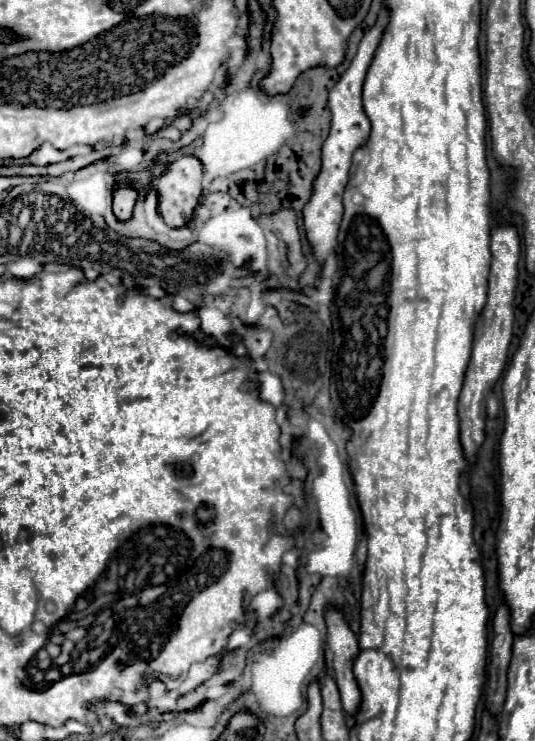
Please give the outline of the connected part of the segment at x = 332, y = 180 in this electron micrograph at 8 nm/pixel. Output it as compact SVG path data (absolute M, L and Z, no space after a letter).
M383 6L375 26L369 32L365 32L363 40L359 44L359 50L357 50L353 62L349 64L347 72L339 78L339 82L329 92L331 130L329 130L327 140L323 142L321 172L313 182L311 198L303 208L303 228L305 228L307 240L313 248L313 256L321 264L325 264L325 260L329 258L329 254L335 252L335 246L337 246L337 232L339 232L341 216L343 216L341 196L343 196L343 190L345 190L345 184L347 184L347 176L349 176L349 168L351 168L351 156L353 156L355 148L361 148L363 144L367 144L367 136L371 132L371 122L367 120L367 114L363 112L363 104L361 104L361 88L363 88L367 68L371 66L375 48L379 46L379 40L383 38L383 32L387 28L387 20L389 20L389 12Z

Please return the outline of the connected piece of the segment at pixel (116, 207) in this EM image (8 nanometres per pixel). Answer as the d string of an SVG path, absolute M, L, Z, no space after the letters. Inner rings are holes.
M115 180L115 190L113 190L113 214L119 222L125 222L133 216L133 208L141 196L139 186L133 182L123 182Z

